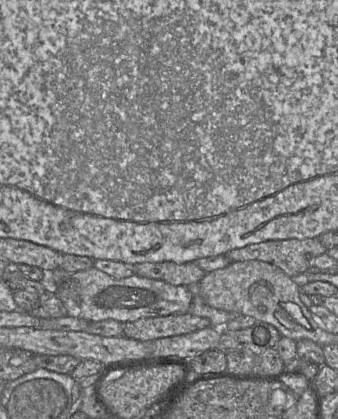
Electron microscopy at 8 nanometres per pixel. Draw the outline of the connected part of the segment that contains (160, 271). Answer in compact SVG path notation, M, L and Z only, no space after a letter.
M165 261L135 264L134 274L150 279L162 280L174 286L188 286L197 285L206 273L196 262L177 264Z

